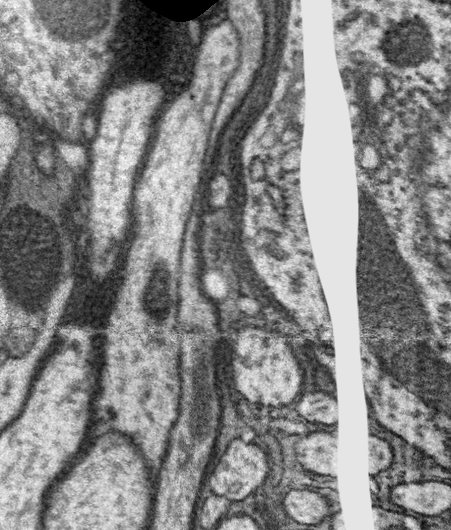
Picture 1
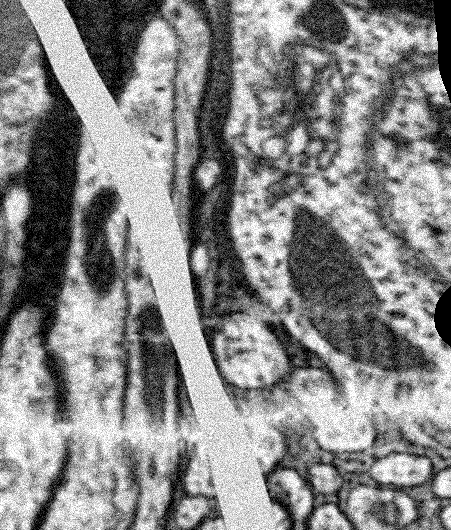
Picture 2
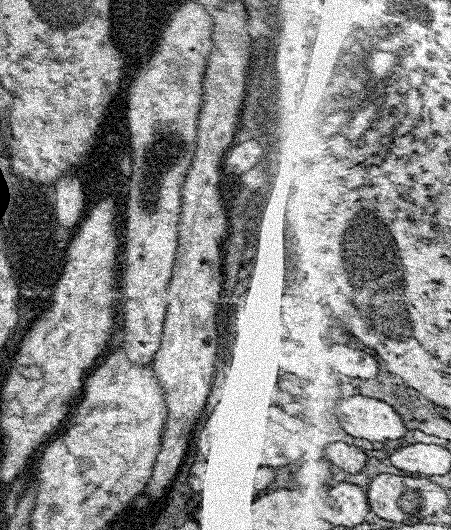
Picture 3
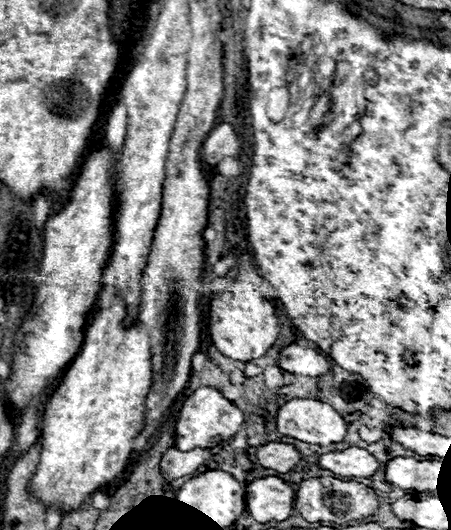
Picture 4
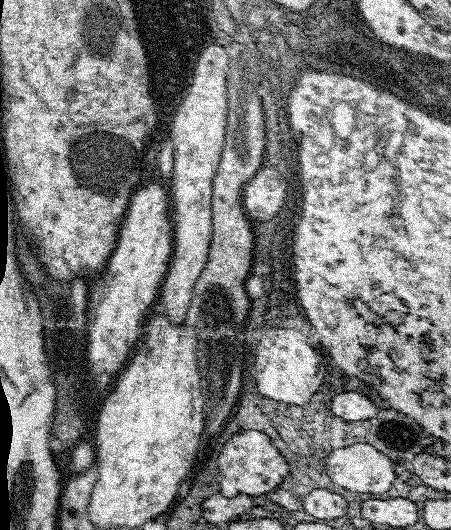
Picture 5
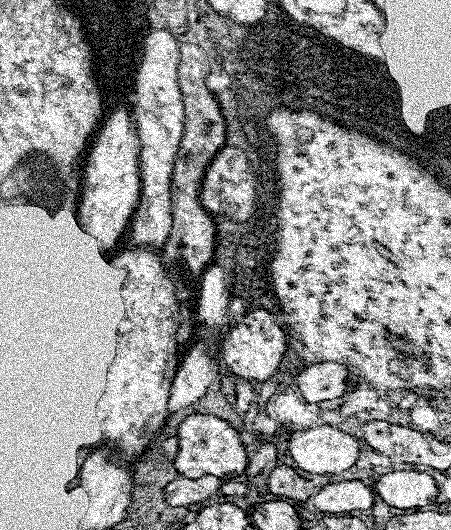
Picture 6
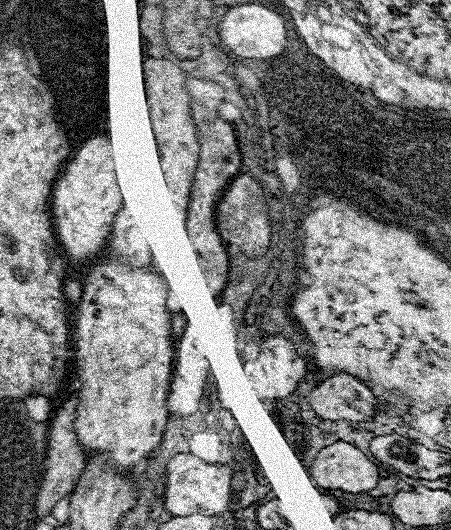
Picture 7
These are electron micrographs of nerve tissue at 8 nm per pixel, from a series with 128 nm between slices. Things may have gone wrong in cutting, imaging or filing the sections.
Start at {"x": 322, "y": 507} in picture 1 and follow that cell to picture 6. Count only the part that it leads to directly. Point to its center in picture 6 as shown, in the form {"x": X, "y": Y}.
{"x": 283, "y": 481}

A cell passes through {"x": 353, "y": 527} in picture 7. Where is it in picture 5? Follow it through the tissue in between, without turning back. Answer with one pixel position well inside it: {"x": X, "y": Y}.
{"x": 399, "y": 512}

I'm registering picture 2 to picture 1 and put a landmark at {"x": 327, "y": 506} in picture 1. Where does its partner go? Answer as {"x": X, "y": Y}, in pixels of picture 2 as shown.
{"x": 344, "y": 479}

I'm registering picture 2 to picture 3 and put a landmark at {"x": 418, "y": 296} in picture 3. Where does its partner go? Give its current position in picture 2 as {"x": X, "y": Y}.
{"x": 379, "y": 308}

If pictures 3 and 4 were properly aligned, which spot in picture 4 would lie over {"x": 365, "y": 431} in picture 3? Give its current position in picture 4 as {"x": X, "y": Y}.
{"x": 303, "y": 430}

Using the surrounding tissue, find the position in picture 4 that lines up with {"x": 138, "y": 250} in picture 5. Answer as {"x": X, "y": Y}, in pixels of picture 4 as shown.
{"x": 93, "y": 201}

